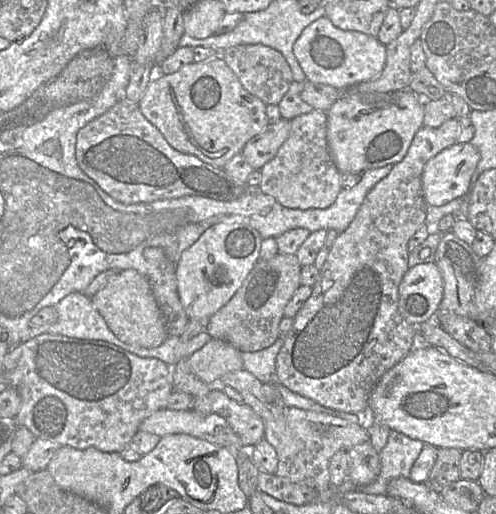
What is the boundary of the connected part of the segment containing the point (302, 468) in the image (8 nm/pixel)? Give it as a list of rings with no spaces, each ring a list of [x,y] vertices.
[[[244,369],[226,373],[221,385],[231,386],[243,397],[264,423],[264,438],[274,447],[278,456],[275,475],[299,485],[315,489],[328,489],[332,484],[329,475],[331,457],[340,450],[349,451],[369,441],[369,433],[357,423],[324,412],[286,406],[284,402],[269,402],[263,395],[262,382]]]

